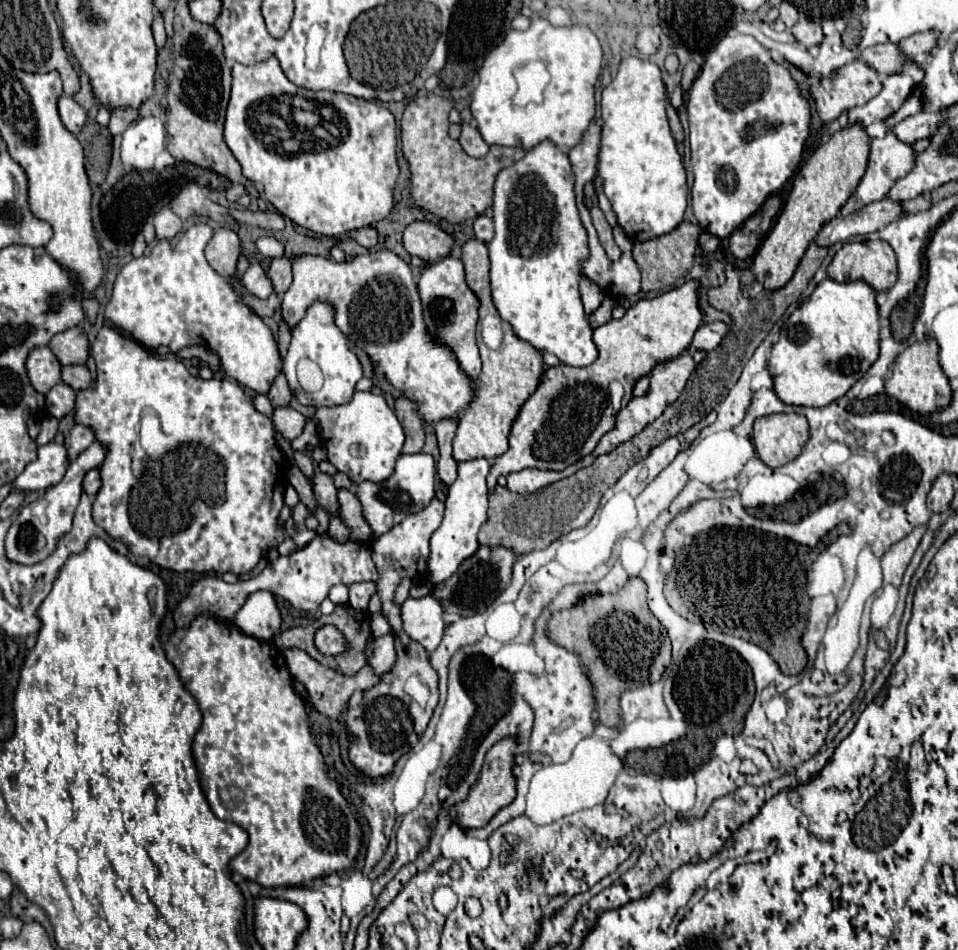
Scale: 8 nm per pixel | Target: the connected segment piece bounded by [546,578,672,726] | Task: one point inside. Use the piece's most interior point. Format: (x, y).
(620, 642)

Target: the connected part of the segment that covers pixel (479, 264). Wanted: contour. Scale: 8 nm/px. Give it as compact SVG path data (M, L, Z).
M472 238L462 246L462 264L466 274L468 288L480 300L480 318L496 312L490 296L490 262L488 262L488 248L484 242Z

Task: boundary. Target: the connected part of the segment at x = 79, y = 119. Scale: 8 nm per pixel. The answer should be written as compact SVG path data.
M60 96L58 98L58 112L62 118L62 124L70 132L80 132L86 122L86 112L80 108L80 104L72 96Z

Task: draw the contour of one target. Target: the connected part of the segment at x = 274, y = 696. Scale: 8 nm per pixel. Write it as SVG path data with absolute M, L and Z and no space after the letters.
M196 618L196 622L192 622L192 626L188 630L176 630L170 636L168 644L164 646L164 650L166 650L168 660L176 666L184 688L196 698L196 702L198 702L198 706L202 710L202 716L204 716L202 726L200 726L200 730L198 730L198 734L194 738L192 750L194 750L194 760L196 760L196 768L198 768L198 774L200 774L200 782L202 782L202 790L206 794L206 800L208 800L212 812L220 820L228 820L228 822L238 824L250 836L248 846L230 860L228 868L232 872L238 872L240 876L260 884L260 886L274 888L274 886L308 884L308 882L312 882L316 878L322 878L322 876L326 876L330 872L338 872L338 870L344 870L346 866L350 866L354 862L356 854L358 854L358 848L360 848L360 822L356 820L356 814L348 806L346 798L340 794L336 780L328 776L328 768L324 764L320 748L316 746L314 736L312 736L312 732L308 728L310 722L308 722L308 714L306 714L306 704L304 704L302 696L292 686L292 676L290 676L290 672L286 668L282 652L276 646L272 646L272 644L268 644L264 640L256 640L252 636L242 634L232 624L224 626L224 622L212 622L212 618Z

